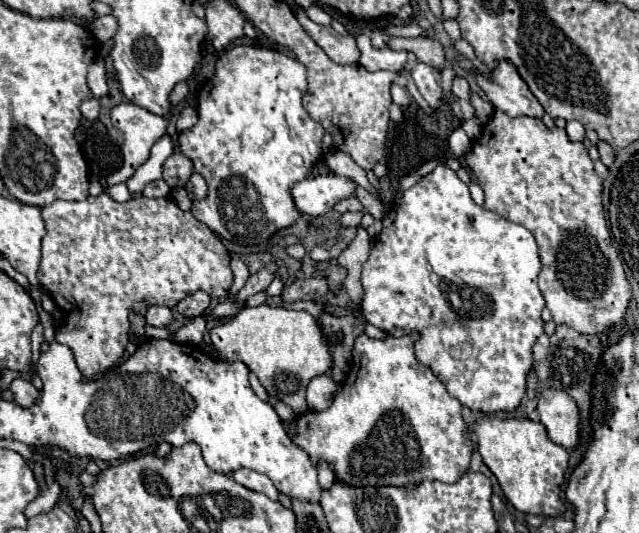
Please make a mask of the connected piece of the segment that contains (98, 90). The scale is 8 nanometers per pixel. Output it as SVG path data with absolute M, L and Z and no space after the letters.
M95 59L91 63L91 69L89 69L89 75L87 75L87 83L89 83L89 89L91 93L99 99L107 93L107 79L105 79L105 65L101 59Z

